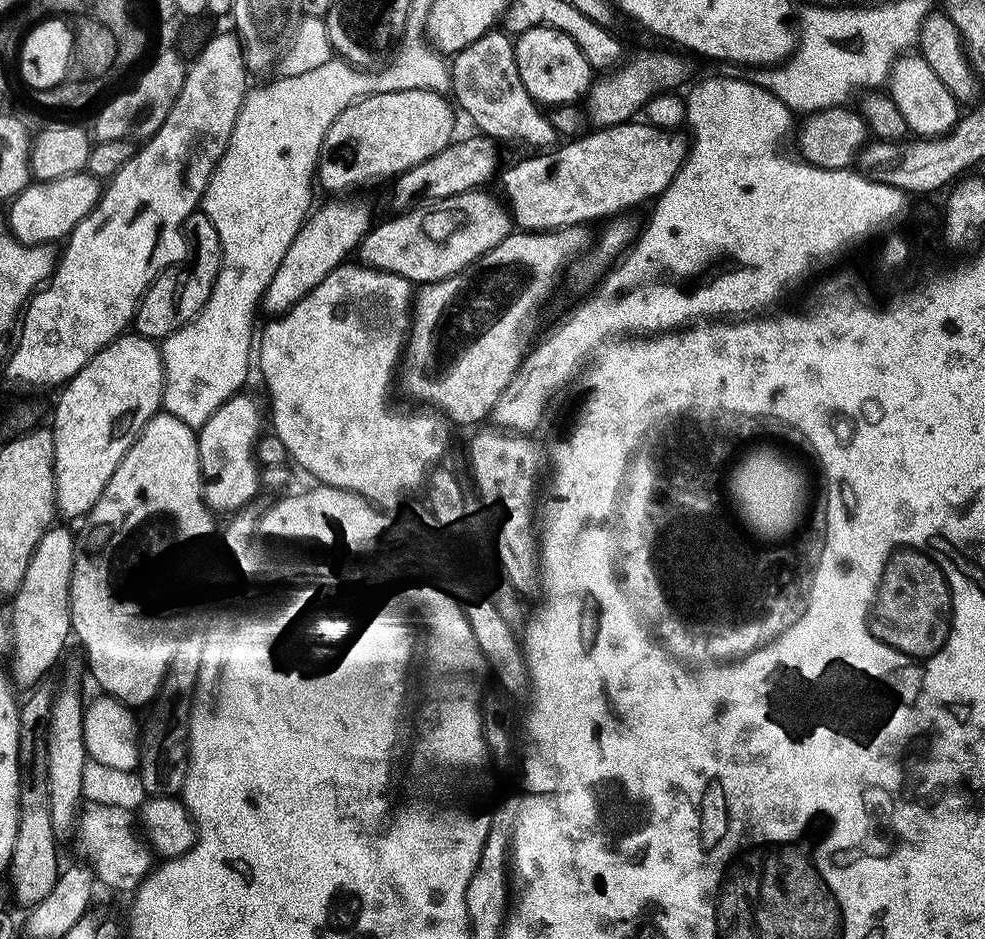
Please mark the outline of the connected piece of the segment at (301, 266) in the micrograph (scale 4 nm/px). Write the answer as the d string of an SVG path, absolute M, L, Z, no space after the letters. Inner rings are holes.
M356 198L329 199L332 200L329 204L324 204L321 208L319 205L309 215L304 227L300 229L298 238L294 238L290 250L286 250L286 258L282 258L282 266L278 266L278 274L274 274L274 282L270 282L270 286L264 295L262 308L263 311L269 312L269 317L279 318L285 312L289 312L298 302L305 300L333 270L341 267L351 257L348 256L351 252L353 255L359 249L360 244L367 238L369 232L372 231L374 221L372 221L371 210L362 201L352 199Z

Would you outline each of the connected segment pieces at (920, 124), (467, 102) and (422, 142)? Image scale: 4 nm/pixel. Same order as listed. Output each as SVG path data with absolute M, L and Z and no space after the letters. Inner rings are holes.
M910 54L896 61L890 77L890 95L902 112L909 131L920 138L935 139L948 135L962 119L957 99L919 55Z
M500 31L487 32L466 50L455 53L450 64L455 103L463 115L465 112L476 123L475 131L485 137L536 148L532 150L551 149L551 144L558 140L557 125L540 113L543 112L541 105L526 90L522 74L518 74L513 37Z
M406 90L404 93L379 93L367 100L361 100L347 108L334 122L320 153L318 165L318 184L328 194L352 194L355 188L362 188L374 180L399 178L405 172L442 154L457 139L457 109L447 95L430 90Z

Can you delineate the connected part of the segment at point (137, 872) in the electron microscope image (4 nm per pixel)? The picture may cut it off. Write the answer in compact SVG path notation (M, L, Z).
M89 803L81 811L75 840L77 850L89 860L95 879L116 892L135 893L154 871L153 849L142 835L137 817L126 809Z

